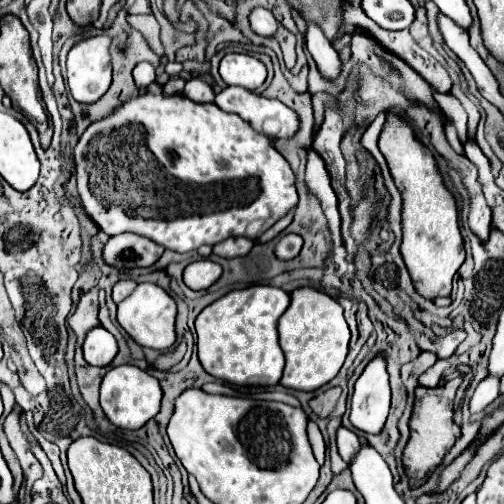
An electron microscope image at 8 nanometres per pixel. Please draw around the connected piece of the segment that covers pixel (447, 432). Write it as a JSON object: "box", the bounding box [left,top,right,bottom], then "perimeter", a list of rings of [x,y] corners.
{"box":[404,377,462,487],"perimeter":[[[456,377],[452,381],[448,381],[444,387],[434,387],[434,389],[426,389],[426,387],[418,387],[416,389],[416,401],[414,401],[414,413],[410,419],[410,441],[404,449],[404,469],[406,475],[410,479],[410,487],[420,487],[426,483],[426,479],[430,477],[430,473],[442,463],[444,455],[452,449],[452,445],[456,443],[456,439],[462,435],[460,427],[454,423],[454,395],[456,389],[460,387],[462,377]]]}

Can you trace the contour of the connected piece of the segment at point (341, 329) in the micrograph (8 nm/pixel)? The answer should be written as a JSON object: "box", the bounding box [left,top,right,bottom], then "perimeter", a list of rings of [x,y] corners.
{"box":[278,287,350,391],"perimeter":[[[300,287],[294,289],[290,297],[290,307],[278,321],[280,347],[286,355],[286,367],[280,383],[298,391],[314,391],[338,375],[348,355],[350,329],[342,315],[342,305],[324,291]]]}

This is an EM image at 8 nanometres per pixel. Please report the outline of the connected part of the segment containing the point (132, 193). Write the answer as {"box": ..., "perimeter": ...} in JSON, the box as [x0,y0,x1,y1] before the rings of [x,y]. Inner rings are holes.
{"box":[74,91,298,253],"perimeter":[[[146,91],[146,93],[140,93],[140,95],[124,101],[114,113],[110,113],[108,117],[100,119],[100,121],[94,121],[92,125],[86,127],[86,131],[82,133],[82,137],[78,139],[78,143],[74,147],[74,163],[76,163],[76,183],[78,183],[78,195],[82,199],[82,207],[84,207],[86,215],[100,227],[100,231],[104,231],[110,237],[120,235],[124,231],[136,233],[136,235],[152,239],[154,243],[162,245],[164,249],[178,251],[178,253],[196,251],[200,245],[216,245],[228,237],[248,237],[248,239],[256,241],[266,229],[270,229],[278,219],[282,219],[290,209],[294,209],[298,205],[298,193],[296,193],[294,173],[290,169],[290,163],[274,149],[274,145],[268,137],[264,137],[262,133],[256,133],[248,125],[248,121],[244,121],[242,117],[224,113],[214,103],[188,101],[188,97],[184,97],[184,95],[164,95],[164,93],[154,95],[154,93]],[[162,171],[166,171],[166,175],[174,177],[180,183],[162,183]]]}

